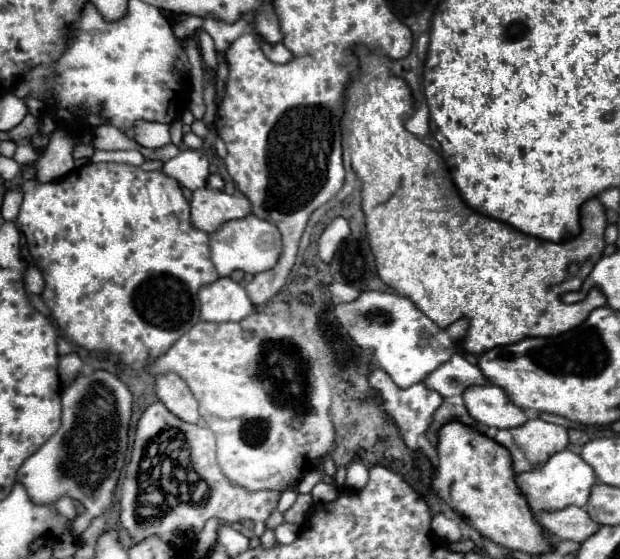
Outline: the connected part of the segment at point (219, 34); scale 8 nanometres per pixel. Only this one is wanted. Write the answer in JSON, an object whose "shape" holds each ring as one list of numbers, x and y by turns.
{"shape":[[240,16,240,20,236,20,234,24,226,24,216,18,206,18,204,30,214,38,216,50,226,50,236,38,240,38,244,32,250,30,250,22,246,16]]}

